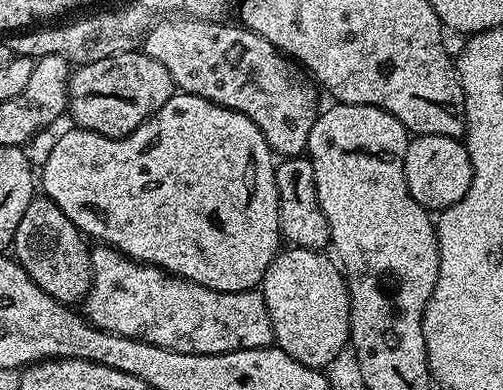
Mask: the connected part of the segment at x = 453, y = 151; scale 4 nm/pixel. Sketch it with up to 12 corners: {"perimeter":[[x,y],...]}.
{"perimeter":[[465,141],[406,143],[408,192],[431,212],[461,200],[473,175]]}

